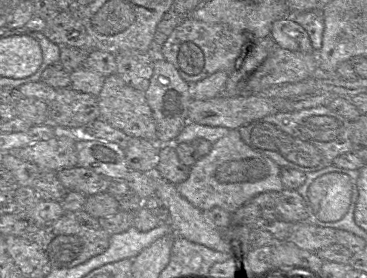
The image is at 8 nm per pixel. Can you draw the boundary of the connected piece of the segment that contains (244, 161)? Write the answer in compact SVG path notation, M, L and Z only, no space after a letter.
M232 129L212 144L207 155L196 161L189 169L187 180L176 185L176 189L183 198L202 212L221 208L232 214L260 193L283 191L281 173L282 168L277 163L249 147L238 129Z

